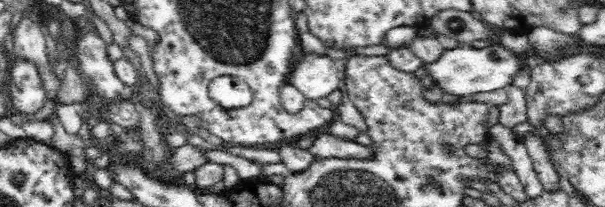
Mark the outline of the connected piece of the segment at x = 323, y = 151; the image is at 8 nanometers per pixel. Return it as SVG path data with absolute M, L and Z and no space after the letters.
M317 133L312 146L308 151L314 155L314 158L345 158L370 160L374 158L374 150L370 145L362 145L351 141L350 139L342 139L332 135L331 133Z

